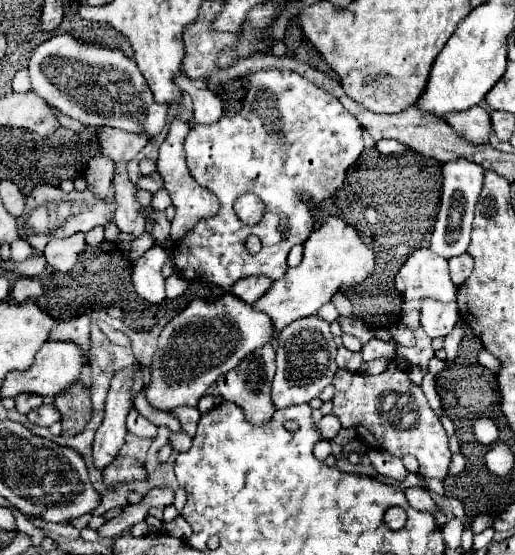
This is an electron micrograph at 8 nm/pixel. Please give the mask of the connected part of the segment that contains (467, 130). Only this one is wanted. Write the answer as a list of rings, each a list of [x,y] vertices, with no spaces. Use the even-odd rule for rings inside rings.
[[[472,108],[472,110],[466,110],[466,112],[448,114],[444,120],[464,140],[474,142],[474,144],[488,144],[488,138],[490,138],[490,132],[492,132],[492,126],[490,126],[492,122],[490,122],[490,114],[484,108]]]

